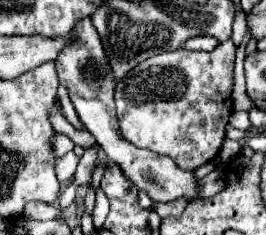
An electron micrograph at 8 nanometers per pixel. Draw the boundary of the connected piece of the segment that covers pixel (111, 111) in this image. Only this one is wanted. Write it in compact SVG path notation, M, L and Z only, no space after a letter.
M82 17L76 21L76 25L72 27L74 39L68 41L58 57L56 57L56 73L60 79L60 85L64 85L70 93L70 99L76 107L76 113L80 117L80 121L84 123L84 127L96 137L98 145L106 151L106 155L118 163L124 171L124 175L128 175L128 179L132 179L132 183L136 183L136 187L140 191L146 191L154 201L166 203L166 201L174 201L176 197L186 195L188 199L194 199L196 193L196 179L192 171L184 171L180 167L176 167L176 163L160 153L152 153L148 149L138 149L132 143L128 143L124 137L120 137L118 131L118 119L116 119L116 107L114 107L114 83L112 83L112 73L108 71L108 59L104 55L100 37L90 21L90 17Z

